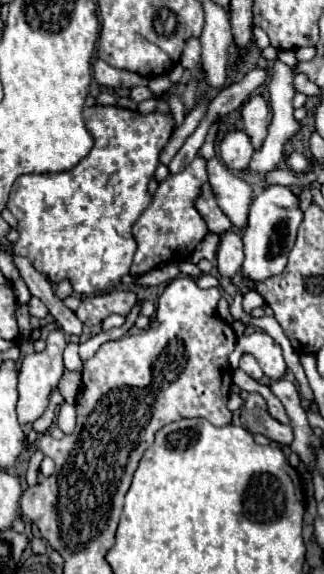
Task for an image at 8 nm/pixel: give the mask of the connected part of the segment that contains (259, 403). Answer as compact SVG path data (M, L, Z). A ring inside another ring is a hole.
M241 391L241 398L244 400L241 408L241 424L249 432L259 432L267 436L269 440L277 440L281 444L291 444L293 440L293 428L277 422L269 412L267 412L267 402L259 393L249 393Z

